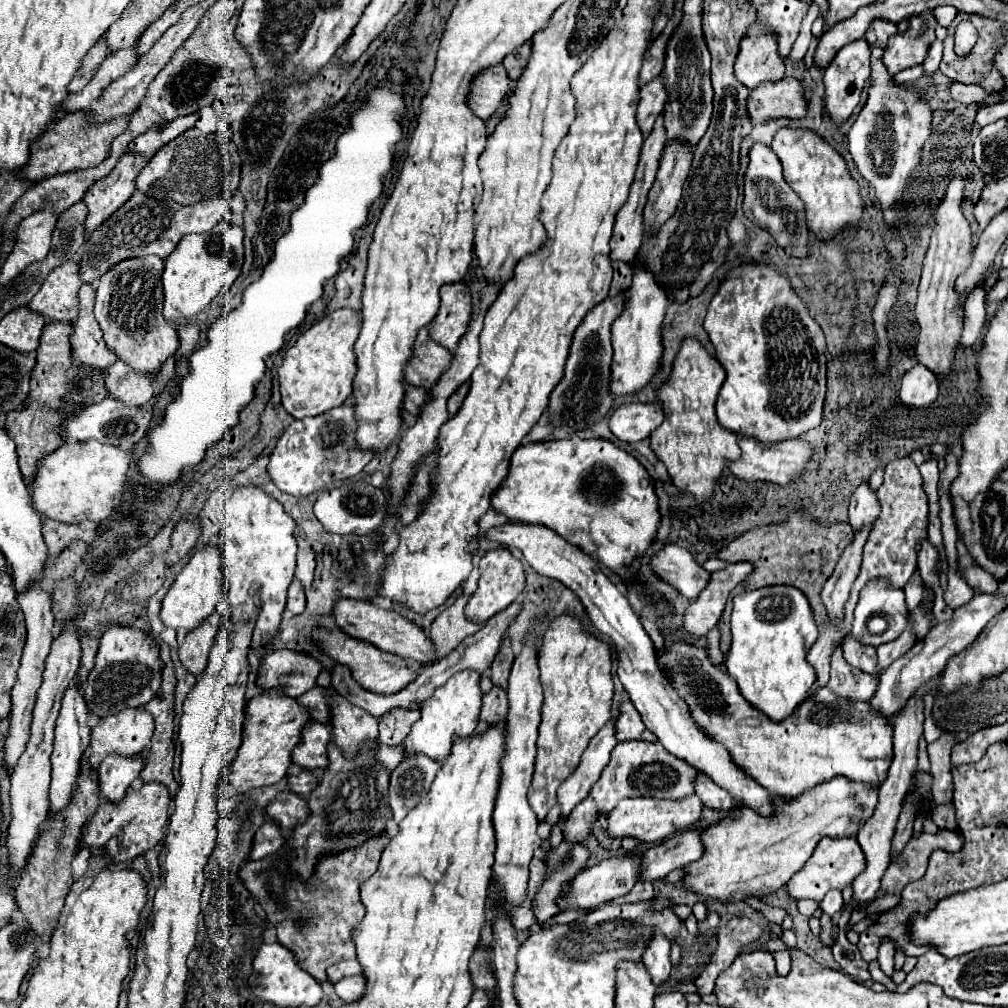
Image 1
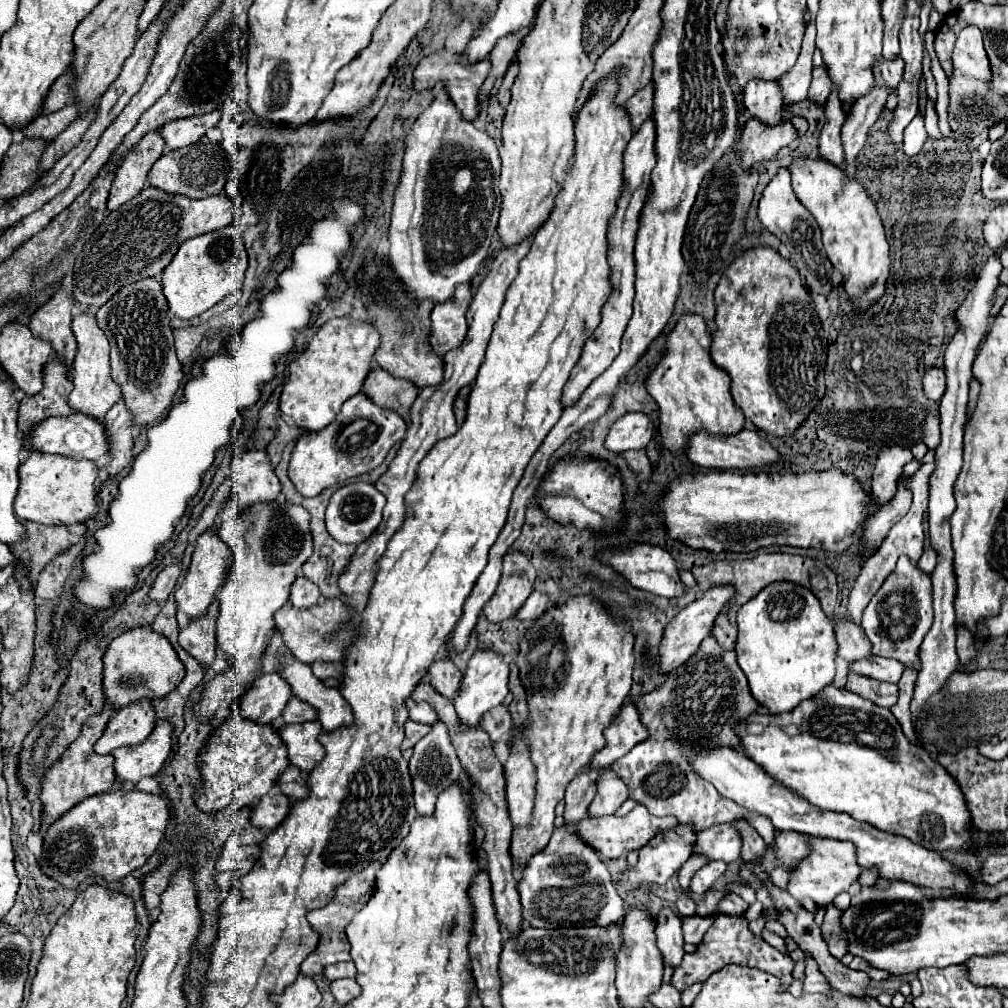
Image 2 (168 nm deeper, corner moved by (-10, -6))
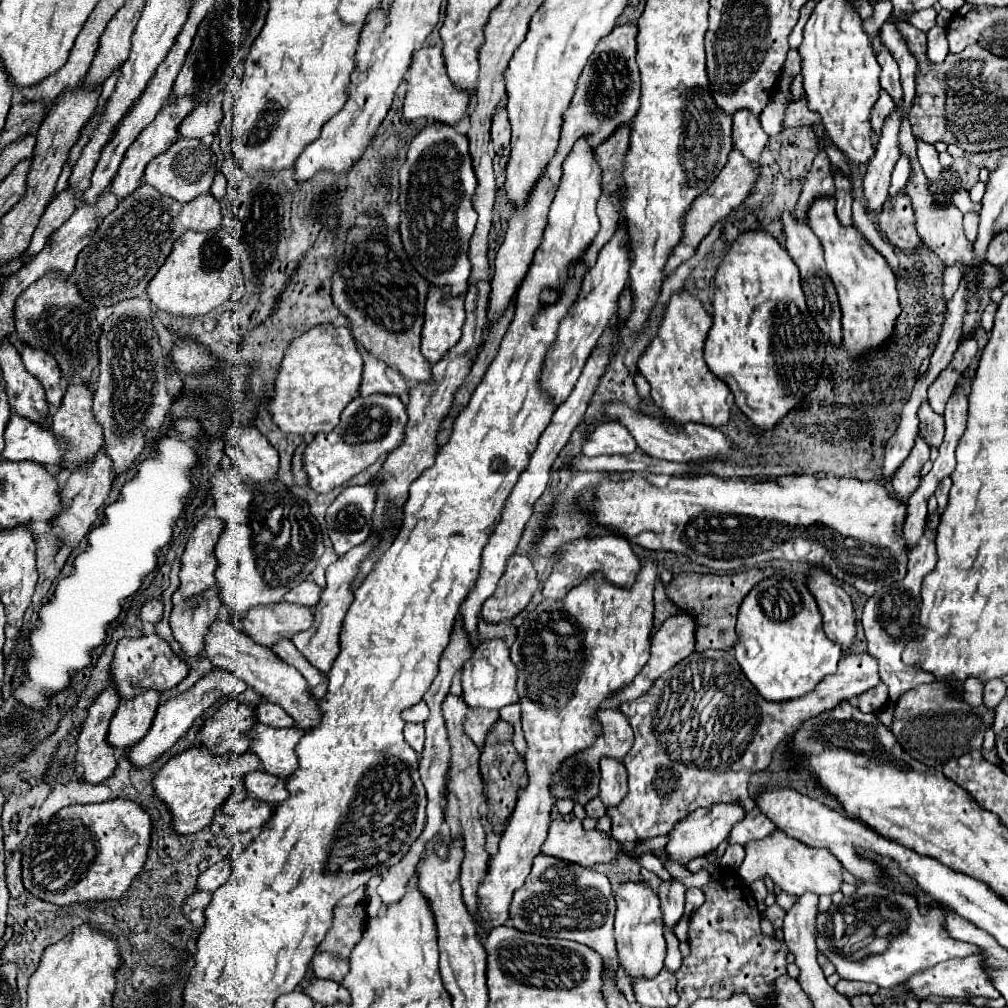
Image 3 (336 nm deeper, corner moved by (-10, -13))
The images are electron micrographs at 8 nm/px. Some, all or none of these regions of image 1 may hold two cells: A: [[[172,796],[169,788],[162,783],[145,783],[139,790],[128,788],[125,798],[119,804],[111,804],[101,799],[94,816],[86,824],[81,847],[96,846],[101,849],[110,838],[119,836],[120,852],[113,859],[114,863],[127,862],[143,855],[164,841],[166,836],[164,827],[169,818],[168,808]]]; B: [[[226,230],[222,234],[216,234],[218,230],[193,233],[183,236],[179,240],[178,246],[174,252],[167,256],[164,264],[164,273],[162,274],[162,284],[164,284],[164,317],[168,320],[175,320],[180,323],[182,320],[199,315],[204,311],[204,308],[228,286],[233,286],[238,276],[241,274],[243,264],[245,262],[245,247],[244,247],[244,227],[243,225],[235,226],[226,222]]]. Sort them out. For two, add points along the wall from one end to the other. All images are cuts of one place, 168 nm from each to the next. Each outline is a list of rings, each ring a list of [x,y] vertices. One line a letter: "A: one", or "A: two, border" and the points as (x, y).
A: one
B: one

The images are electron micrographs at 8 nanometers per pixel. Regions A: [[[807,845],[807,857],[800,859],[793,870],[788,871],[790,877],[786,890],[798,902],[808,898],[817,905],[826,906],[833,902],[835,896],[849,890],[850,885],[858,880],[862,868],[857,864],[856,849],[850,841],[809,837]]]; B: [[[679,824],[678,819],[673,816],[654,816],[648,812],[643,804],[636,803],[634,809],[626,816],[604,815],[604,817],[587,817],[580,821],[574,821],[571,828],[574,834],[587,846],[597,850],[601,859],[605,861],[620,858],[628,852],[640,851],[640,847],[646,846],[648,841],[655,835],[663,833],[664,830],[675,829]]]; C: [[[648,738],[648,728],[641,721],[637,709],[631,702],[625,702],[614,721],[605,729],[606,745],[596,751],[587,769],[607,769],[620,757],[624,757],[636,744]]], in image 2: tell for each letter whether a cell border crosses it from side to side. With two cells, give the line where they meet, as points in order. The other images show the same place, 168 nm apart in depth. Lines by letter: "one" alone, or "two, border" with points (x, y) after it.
A: one
B: one
C: one

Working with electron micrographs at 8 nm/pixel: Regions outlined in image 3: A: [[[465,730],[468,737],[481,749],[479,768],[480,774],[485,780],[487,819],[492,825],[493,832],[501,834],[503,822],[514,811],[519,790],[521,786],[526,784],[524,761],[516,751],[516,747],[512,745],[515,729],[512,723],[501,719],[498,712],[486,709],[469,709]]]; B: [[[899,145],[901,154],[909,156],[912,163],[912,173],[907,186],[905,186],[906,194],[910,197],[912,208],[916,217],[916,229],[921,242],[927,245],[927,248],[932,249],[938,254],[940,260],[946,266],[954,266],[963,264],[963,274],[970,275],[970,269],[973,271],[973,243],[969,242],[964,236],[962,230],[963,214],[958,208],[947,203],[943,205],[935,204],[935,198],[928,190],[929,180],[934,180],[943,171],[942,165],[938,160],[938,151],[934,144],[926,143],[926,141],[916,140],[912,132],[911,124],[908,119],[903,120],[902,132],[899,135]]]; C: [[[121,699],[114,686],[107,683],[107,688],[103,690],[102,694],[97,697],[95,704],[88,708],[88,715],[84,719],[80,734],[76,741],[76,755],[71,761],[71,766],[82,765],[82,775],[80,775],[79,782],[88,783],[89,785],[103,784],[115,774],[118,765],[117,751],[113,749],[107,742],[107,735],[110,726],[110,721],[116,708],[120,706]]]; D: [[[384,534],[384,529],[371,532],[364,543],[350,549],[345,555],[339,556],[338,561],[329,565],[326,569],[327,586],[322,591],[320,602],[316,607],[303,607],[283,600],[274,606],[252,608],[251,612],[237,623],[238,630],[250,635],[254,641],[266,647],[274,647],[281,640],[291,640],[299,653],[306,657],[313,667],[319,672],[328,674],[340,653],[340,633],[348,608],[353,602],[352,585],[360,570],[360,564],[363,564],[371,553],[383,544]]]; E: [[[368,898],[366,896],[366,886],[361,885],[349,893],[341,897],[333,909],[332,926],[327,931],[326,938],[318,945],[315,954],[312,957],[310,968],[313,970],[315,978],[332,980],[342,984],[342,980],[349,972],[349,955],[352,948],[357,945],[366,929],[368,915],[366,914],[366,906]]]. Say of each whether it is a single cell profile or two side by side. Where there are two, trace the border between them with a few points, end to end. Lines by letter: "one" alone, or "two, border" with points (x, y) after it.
A: two, border (500, 718), (491, 728), (482, 750)
B: two, border (917, 140), (916, 160), (928, 180)
C: one
D: two, border (313, 608), (314, 620), (311, 626), (298, 632), (291, 640)
E: two, border (315, 954), (317, 952), (325, 952), (347, 961)

